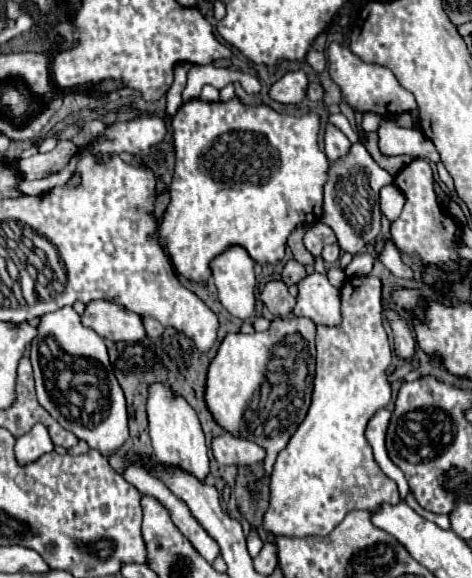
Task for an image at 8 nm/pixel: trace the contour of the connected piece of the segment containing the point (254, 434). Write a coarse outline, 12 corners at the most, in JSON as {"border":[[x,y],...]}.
{"border":[[315,323],[227,333],[205,407],[267,451],[307,415]]}

